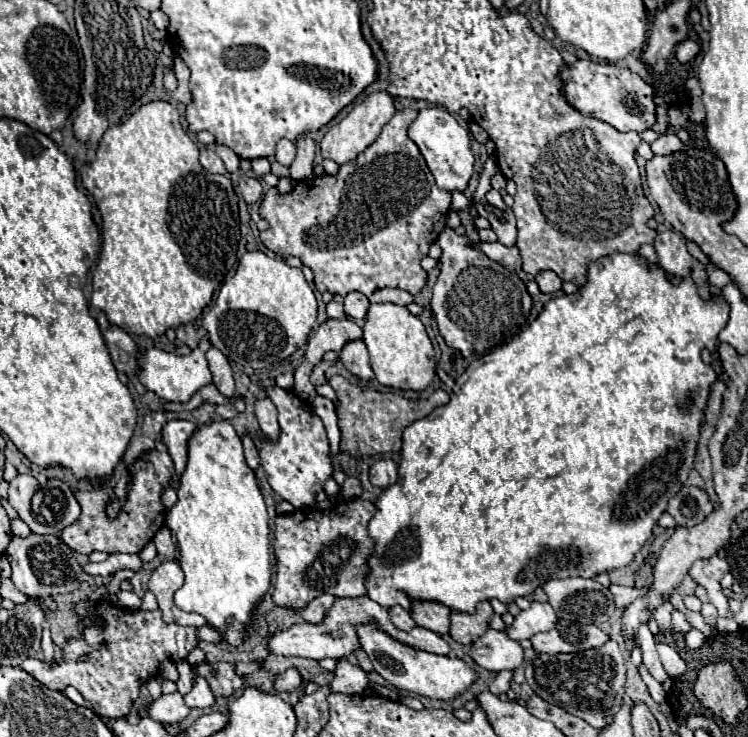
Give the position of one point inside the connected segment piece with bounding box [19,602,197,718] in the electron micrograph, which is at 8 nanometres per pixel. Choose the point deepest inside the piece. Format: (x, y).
(136, 642)

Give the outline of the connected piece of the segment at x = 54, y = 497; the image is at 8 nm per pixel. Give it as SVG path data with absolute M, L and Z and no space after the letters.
M17 474L9 484L9 504L17 510L19 518L31 528L33 534L57 536L63 528L77 522L77 518L81 516L81 506L75 500L73 490L57 478L53 478L53 488L43 488L37 482L37 478L33 478L29 474Z

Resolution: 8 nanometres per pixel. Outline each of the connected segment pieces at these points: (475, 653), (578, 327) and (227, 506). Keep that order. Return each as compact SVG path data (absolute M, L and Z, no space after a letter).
M507 611L506 625L503 630L493 630L489 628L479 640L471 644L471 658L491 670L491 672L501 672L501 670L515 670L523 664L523 648L517 640L511 640L506 634L507 627L511 626L514 617Z
M611 254L593 262L589 266L589 282L581 286L579 292L549 300L537 320L509 344L475 358L457 378L451 400L433 410L427 418L413 422L403 432L399 480L393 486L387 486L375 500L377 510L367 528L369 536L375 540L375 550L367 558L367 596L387 610L399 604L411 612L413 602L439 602L449 610L473 614L477 602L483 600L497 598L503 604L511 604L519 596L529 596L547 580L569 576L595 578L599 572L631 564L651 536L657 518L665 512L669 498L681 490L695 464L709 390L717 380L717 372L701 360L701 350L717 350L717 334L727 318L729 306L723 298L713 296L705 302L693 280L681 280L679 286L673 286L659 266L651 266L639 256Z
M227 420L205 424L191 436L189 460L181 474L177 494L179 502L167 512L167 526L177 536L179 564L185 572L185 584L175 592L175 604L185 612L201 614L207 620L207 626L221 636L221 642L239 648L251 634L255 608L271 584L269 516L255 474L245 464L241 438Z

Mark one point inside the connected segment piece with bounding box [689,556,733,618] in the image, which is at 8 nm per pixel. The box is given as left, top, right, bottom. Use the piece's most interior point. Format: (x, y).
(707, 573)

